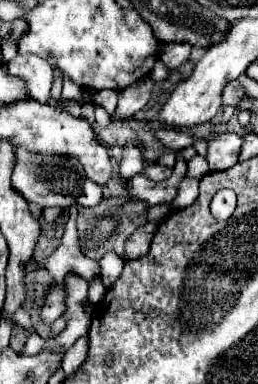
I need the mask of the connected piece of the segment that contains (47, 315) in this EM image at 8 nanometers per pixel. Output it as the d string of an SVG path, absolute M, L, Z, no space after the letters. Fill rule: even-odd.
M55 284L47 294L41 318L45 322L55 322L63 314L63 310L65 310L65 286Z

